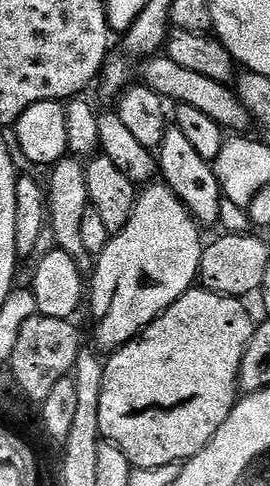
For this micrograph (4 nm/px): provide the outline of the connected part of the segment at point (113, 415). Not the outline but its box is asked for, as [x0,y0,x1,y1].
[98,285,254,469]

